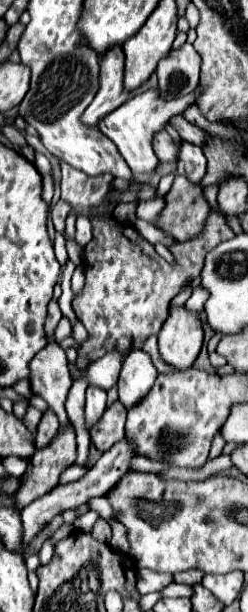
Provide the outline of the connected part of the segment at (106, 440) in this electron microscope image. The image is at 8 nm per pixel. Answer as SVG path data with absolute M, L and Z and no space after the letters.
M115 401L111 407L107 407L101 421L89 431L91 441L97 449L105 451L121 441L121 437L125 437L125 413L127 411L121 401Z

